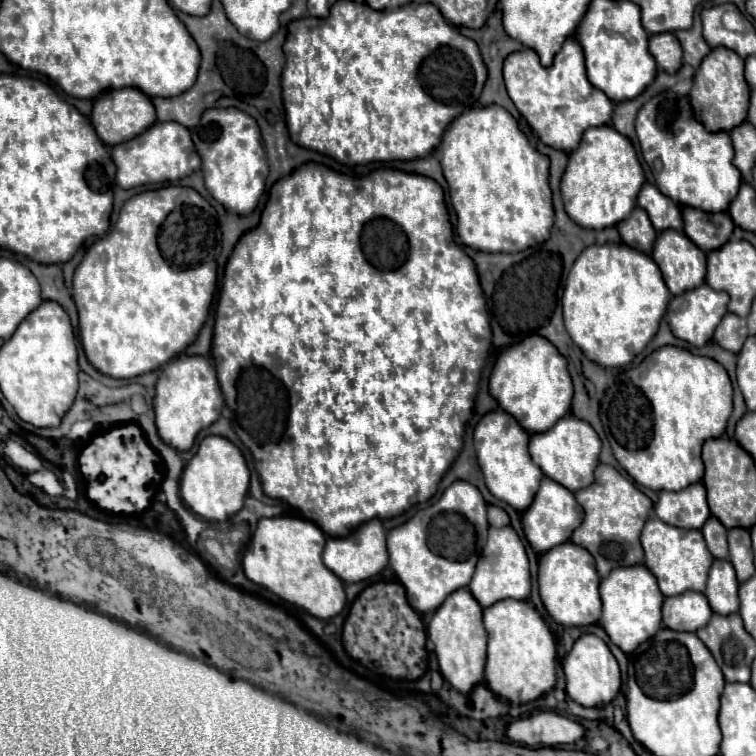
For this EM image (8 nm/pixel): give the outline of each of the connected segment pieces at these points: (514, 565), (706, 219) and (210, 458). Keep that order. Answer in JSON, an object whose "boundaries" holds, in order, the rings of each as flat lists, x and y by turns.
{"boundaries":[[[510,525,502,527,502,529,490,527,488,543,478,559,476,573,468,585,468,591,474,595,474,599,480,603,482,609,486,609,502,599,518,599,518,601,528,599,528,595,530,595,528,557,526,557,520,537,516,535,516,531]],[[684,207,682,217,686,237,706,253,720,249,734,231,734,223,726,213,706,213,694,207]],[[208,435,202,439,196,455,184,469,180,481,180,495,186,507,206,521,226,521,230,515,242,509,244,497,248,493,250,473,240,449,224,437]]]}

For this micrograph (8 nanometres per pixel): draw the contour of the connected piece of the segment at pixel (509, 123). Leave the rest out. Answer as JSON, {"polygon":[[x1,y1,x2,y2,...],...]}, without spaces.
{"polygon":[[474,107,464,111,446,129,442,143,436,150,442,163,444,177,448,181,448,193,452,207,458,215,458,235,466,247,484,253,518,253,550,237,554,223,552,193,548,187,548,157,530,147,526,135,518,129,516,119,502,107]]}

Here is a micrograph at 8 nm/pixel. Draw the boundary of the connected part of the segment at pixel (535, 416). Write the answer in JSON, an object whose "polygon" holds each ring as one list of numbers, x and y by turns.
{"polygon":[[540,335,526,337,522,343,500,353,490,375,490,395,498,401,502,411,518,419,518,425,526,433,546,431,546,427,552,427,558,419,570,413,572,381,566,369,566,359,548,339]]}

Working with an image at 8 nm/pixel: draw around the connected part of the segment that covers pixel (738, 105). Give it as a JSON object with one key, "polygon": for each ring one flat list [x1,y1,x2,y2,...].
{"polygon":[[716,47,710,55,704,57,702,65,694,75,694,85,690,91,690,105,698,123,702,123,708,131,732,131,740,123,746,121,750,101,750,87,744,79,744,59,740,59,734,51,726,47]]}

